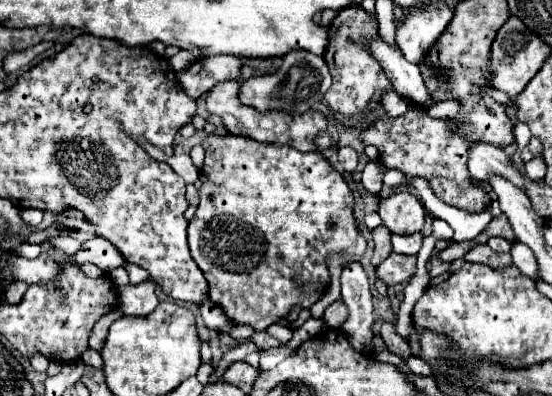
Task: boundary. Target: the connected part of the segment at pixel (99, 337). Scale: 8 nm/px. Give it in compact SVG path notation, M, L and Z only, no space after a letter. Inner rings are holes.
M112 310L110 314L106 314L96 326L94 330L90 332L90 348L96 348L96 350L102 350L104 342L106 342L106 334L108 334L108 328L114 320L118 320L122 314L118 314L118 310Z

